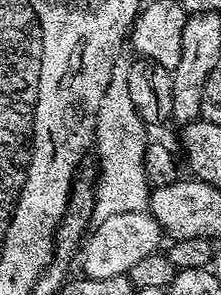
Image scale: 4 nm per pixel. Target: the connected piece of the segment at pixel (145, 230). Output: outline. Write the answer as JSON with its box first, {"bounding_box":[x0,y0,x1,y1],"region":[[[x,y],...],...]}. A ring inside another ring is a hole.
{"bounding_box":[79,210,163,279],"region":[[[148,210],[115,213],[113,217],[98,222],[88,232],[87,240],[79,251],[79,267],[81,263],[82,269],[85,270],[82,272],[90,279],[124,275],[129,272],[131,265],[135,265],[135,261],[154,254],[160,248],[157,246],[160,245],[161,239],[163,240],[162,228]]]}

